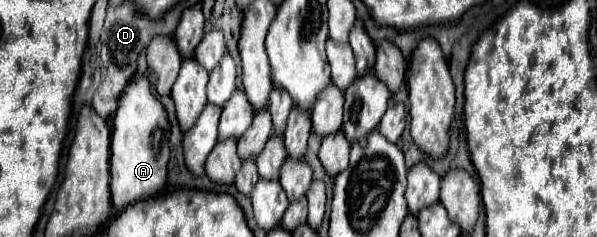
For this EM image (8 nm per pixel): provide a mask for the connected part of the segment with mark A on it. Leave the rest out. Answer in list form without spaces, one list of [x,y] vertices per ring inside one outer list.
[[[135,77],[121,95],[121,103],[113,115],[111,133],[111,195],[113,207],[121,213],[135,201],[157,195],[167,183],[169,161],[169,121],[163,105],[155,99],[151,83]]]

